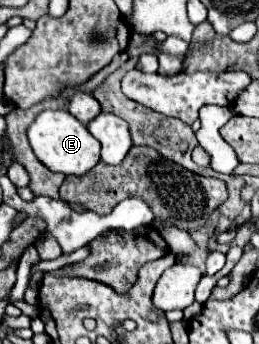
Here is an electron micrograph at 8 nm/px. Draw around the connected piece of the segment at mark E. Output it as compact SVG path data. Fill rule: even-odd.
M43 110L27 128L27 136L35 156L49 168L61 174L87 174L99 162L101 144L93 134L67 110Z

